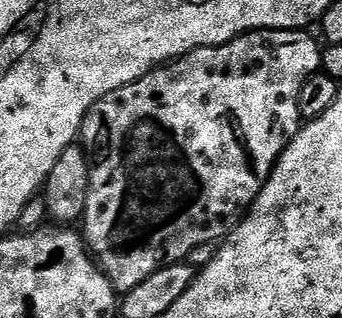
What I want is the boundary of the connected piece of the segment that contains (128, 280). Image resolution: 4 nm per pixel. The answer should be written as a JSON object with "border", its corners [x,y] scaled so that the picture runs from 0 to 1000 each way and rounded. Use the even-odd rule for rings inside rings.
{"border":[[[895,91],[722,97],[713,110],[670,123],[664,135],[629,148],[588,148],[550,164],[547,173],[529,173],[520,186],[503,186],[494,198],[477,198],[421,242],[316,292],[301,311],[281,318],[281,330],[269,330],[234,415],[237,459],[263,494],[263,579],[246,679],[246,704],[251,701],[246,748],[275,824],[322,877],[336,918],[365,921],[398,909],[398,896],[444,871],[456,846],[480,846],[480,833],[553,818],[561,783],[573,783],[573,770],[637,764],[708,698],[713,679],[743,648],[749,619],[760,619],[807,506],[883,403],[889,377],[871,327],[877,280],[889,280],[889,255],[901,255],[901,242],[942,220],[944,151],[930,148],[933,126],[927,119],[918,126],[906,104]]]}

